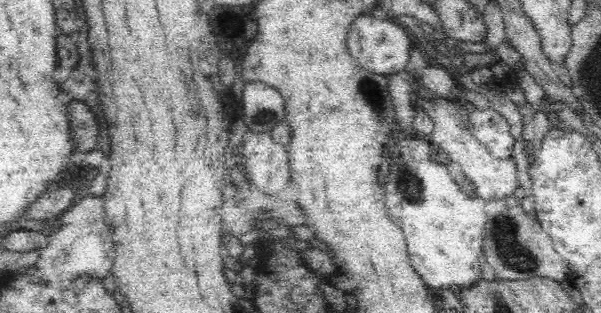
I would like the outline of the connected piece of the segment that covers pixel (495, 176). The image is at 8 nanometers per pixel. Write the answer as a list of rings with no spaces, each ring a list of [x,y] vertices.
[[[417,97],[415,104],[419,104],[422,110],[432,118],[434,129],[431,140],[433,146],[440,146],[450,162],[459,164],[461,172],[473,181],[476,186],[476,194],[484,201],[489,199],[502,199],[513,195],[513,190],[519,187],[515,168],[515,159],[511,156],[505,160],[496,159],[486,150],[484,144],[477,140],[470,132],[467,124],[463,121],[463,116],[459,109],[453,105],[452,101],[446,97],[435,97],[434,99],[423,99]]]

